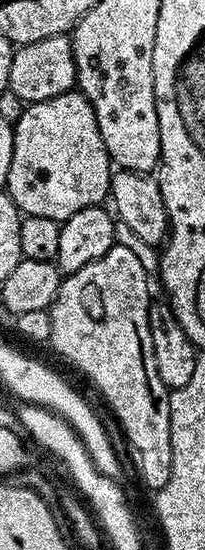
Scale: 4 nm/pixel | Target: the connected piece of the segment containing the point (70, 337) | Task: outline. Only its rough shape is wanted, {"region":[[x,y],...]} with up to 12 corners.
{"region":[[115,243],[63,276],[49,344],[101,393],[136,477],[172,475],[150,285]]}

